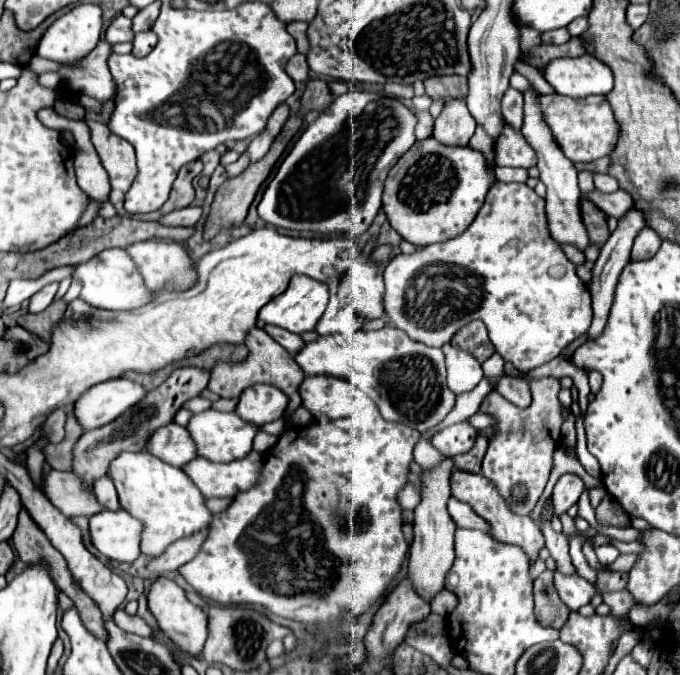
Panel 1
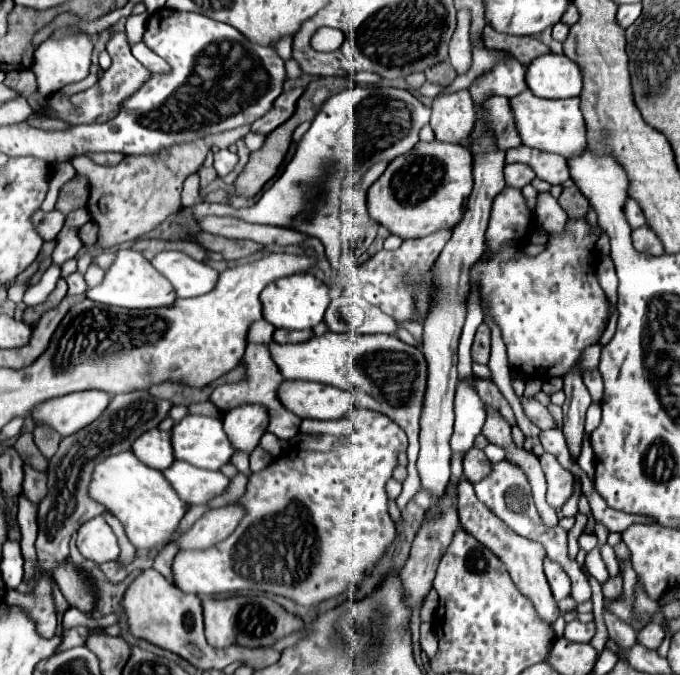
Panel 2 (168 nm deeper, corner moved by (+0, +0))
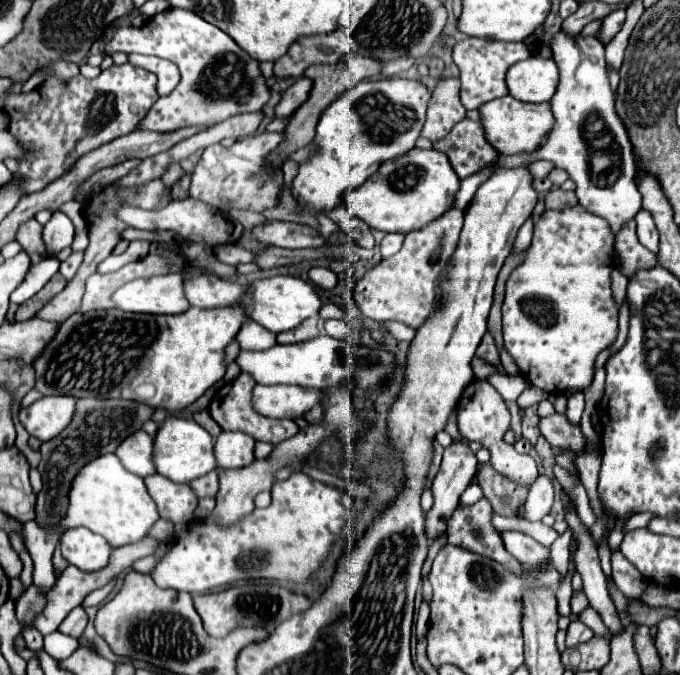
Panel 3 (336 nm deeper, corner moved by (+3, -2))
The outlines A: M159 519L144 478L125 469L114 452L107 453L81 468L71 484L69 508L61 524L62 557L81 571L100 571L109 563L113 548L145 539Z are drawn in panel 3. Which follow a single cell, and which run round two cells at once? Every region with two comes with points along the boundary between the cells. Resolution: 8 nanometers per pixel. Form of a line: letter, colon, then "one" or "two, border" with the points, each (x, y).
A: two, border (61, 531), (69, 527), (81, 525), (100, 534), (113, 547)

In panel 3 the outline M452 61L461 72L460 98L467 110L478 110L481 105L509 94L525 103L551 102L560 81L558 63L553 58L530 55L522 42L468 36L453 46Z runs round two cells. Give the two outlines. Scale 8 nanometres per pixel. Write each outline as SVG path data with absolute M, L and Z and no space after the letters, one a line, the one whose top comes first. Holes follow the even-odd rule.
M466 37L452 48L452 61L460 73L460 98L467 110L478 110L481 105L499 97L509 95L506 76L507 71L518 61L531 56L527 46L522 42L506 42L477 37Z
M531 55L507 71L509 93L525 103L551 102L557 92L560 75L553 58Z

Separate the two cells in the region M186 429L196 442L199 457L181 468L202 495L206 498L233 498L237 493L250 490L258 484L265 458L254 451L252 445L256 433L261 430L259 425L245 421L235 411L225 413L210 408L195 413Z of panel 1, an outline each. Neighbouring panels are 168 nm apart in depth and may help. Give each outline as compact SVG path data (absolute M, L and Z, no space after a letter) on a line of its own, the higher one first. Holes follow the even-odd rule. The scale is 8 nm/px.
M210 408L195 413L187 423L186 429L196 442L199 457L205 457L205 459L218 463L230 463L230 461L244 459L253 451L254 437L261 427L245 421L235 411L225 413Z
M253 450L244 459L230 463L195 457L181 468L206 498L233 498L258 484L264 460L262 454Z

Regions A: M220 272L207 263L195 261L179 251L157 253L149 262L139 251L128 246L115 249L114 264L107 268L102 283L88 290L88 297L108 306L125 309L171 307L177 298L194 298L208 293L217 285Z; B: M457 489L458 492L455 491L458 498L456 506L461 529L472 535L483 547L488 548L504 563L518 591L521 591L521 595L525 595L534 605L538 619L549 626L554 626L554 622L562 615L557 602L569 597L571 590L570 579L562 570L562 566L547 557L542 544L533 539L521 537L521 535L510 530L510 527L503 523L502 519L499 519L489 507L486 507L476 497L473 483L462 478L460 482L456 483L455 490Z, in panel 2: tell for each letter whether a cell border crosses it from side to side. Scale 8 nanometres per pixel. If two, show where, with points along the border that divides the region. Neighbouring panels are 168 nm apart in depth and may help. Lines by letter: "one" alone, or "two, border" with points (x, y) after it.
A: two, border (151, 262), (172, 285), (177, 297)
B: two, border (546, 556), (542, 560), (542, 569), (553, 599), (556, 602)

